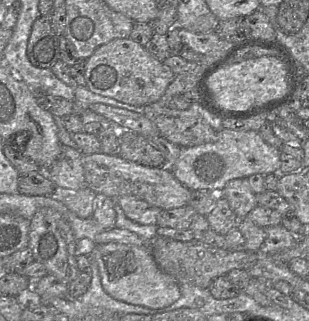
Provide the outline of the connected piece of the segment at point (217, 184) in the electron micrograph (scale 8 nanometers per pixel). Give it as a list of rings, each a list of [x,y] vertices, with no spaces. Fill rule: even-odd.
[[[220,129],[216,140],[190,147],[180,147],[180,154],[171,167],[173,176],[191,191],[220,193],[233,179],[248,178],[254,174],[279,174],[280,149],[266,143],[259,131]]]

